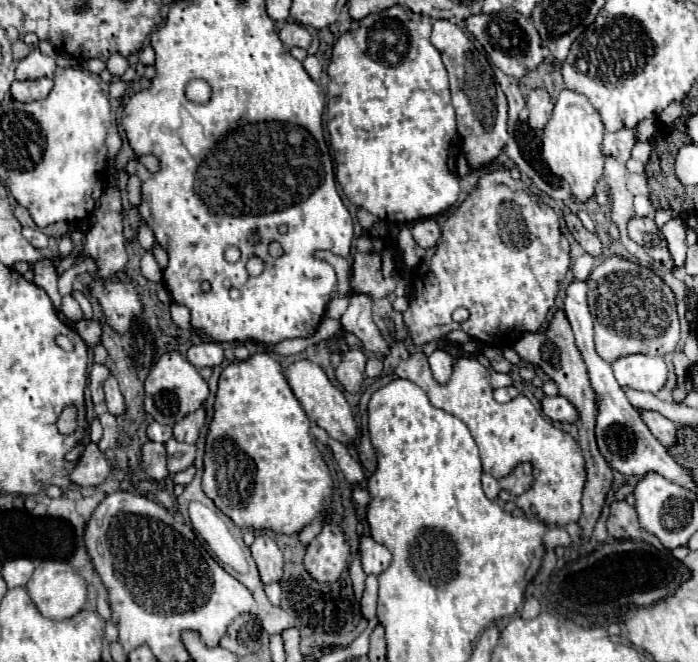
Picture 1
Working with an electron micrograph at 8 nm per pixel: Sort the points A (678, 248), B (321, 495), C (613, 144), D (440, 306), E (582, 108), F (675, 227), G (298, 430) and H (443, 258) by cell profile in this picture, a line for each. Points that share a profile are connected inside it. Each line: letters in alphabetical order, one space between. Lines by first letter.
A F
B G
C
D H
E

